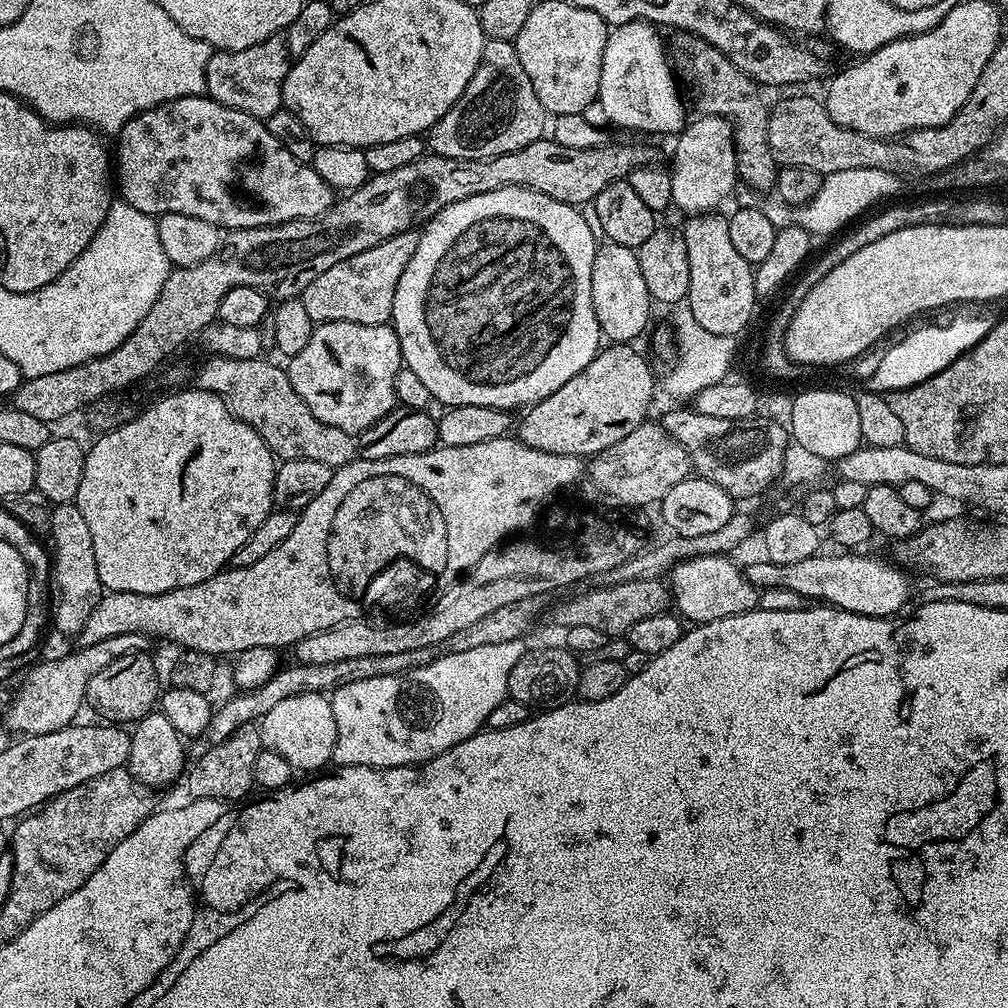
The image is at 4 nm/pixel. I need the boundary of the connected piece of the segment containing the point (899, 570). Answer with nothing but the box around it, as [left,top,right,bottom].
[746,554,909,618]

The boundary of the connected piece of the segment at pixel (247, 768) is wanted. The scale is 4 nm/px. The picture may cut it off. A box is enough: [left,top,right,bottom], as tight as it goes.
[187,723,261,801]

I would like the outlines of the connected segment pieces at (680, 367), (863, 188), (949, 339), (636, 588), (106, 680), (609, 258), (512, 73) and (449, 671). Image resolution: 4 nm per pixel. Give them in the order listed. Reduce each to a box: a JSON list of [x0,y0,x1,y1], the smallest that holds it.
[[664,308,738,402],[762,168,901,238],[866,310,999,394],[556,579,670,638],[87,652,162,726],[590,242,654,342],[426,39,546,160],[331,639,529,768]]

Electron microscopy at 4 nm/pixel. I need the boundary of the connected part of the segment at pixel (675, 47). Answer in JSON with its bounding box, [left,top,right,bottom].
[666,30,778,194]

